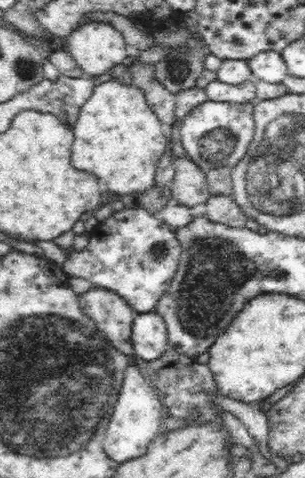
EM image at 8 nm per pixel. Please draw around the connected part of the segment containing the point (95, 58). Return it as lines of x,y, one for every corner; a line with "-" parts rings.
85,22
67,37
68,53
89,77
101,76
116,64
125,62
131,50
113,25

